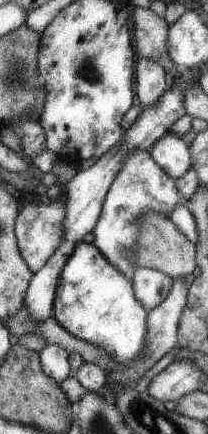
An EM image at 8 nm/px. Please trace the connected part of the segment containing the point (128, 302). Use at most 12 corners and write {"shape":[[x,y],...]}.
{"shape":[[92,243],[63,268],[52,314],[133,366],[149,308]]}

